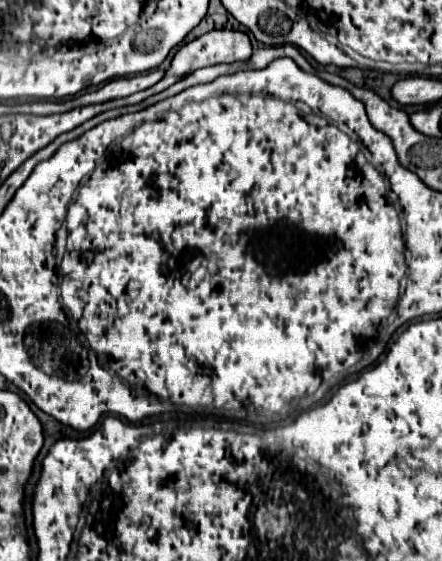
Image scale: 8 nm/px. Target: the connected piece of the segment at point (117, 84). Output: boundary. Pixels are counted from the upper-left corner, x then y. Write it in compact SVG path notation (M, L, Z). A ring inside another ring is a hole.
M154 70L148 74L138 74L138 76L130 76L130 78L116 78L106 82L104 86L100 86L94 92L86 92L74 100L112 100L112 98L124 98L130 96L134 92L146 90L150 86L154 86L158 80L162 80L164 70Z

